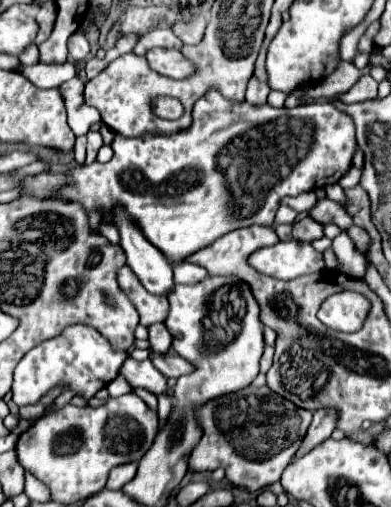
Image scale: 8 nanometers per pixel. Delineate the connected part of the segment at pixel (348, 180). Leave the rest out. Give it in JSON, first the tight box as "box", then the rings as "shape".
{"box":[339,166,361,190],"shape":[[[351,166],[346,174],[339,180],[340,186],[346,190],[355,187],[360,182],[361,170],[355,166]]]}

